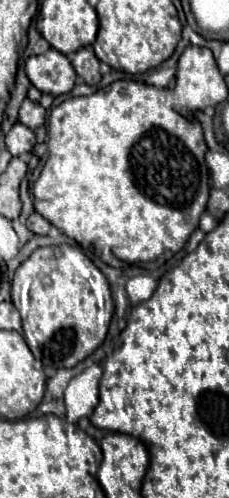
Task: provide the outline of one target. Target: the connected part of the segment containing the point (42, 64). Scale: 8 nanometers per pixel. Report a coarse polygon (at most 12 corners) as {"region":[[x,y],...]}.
{"region":[[50,48],[26,60],[26,74],[40,92],[70,92],[76,72]]}

